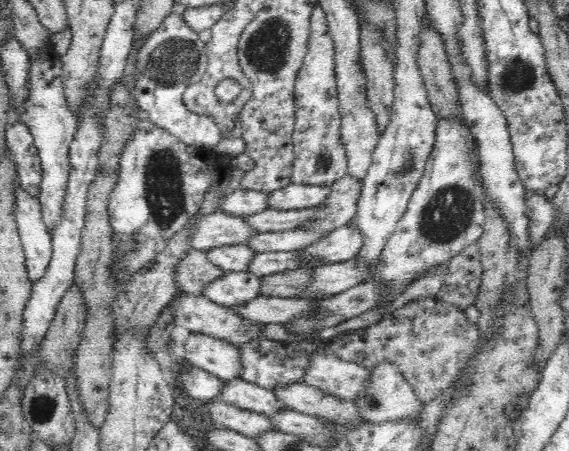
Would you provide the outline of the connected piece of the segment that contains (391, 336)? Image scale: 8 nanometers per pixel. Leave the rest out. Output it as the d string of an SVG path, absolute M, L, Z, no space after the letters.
M422 299L408 303L396 313L374 325L346 333L330 341L332 353L350 363L373 368L382 362L392 362L412 385L416 396L426 403L434 401L455 382L459 371L475 352L479 331L477 324L468 322L461 309L445 301Z

